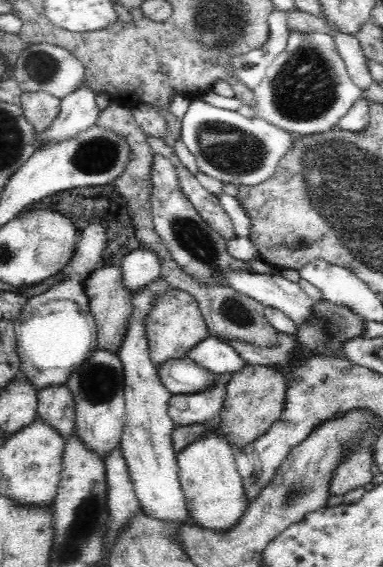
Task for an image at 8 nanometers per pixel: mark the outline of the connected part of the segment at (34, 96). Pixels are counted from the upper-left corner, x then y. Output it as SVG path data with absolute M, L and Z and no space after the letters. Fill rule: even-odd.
M46 91L23 92L19 106L28 123L32 125L36 137L46 131L46 128L58 117L62 108L61 100Z

